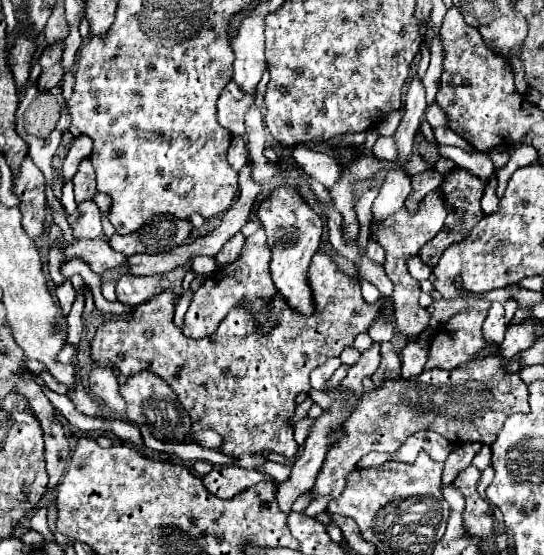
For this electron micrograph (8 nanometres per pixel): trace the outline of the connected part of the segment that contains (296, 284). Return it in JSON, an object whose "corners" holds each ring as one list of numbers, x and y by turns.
{"corners":[[281,185,275,191,265,197,257,207,257,217,263,223,263,229,267,233,267,245,271,247,271,277,279,293,287,299,287,303,309,315,313,313,313,297,307,283,307,267,311,263,311,257,317,253,323,233,323,217,313,211,303,195,289,185]]}

